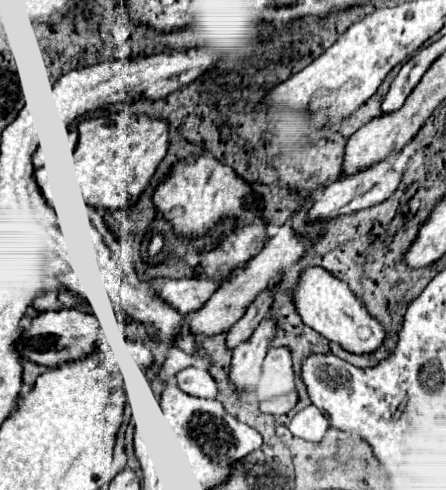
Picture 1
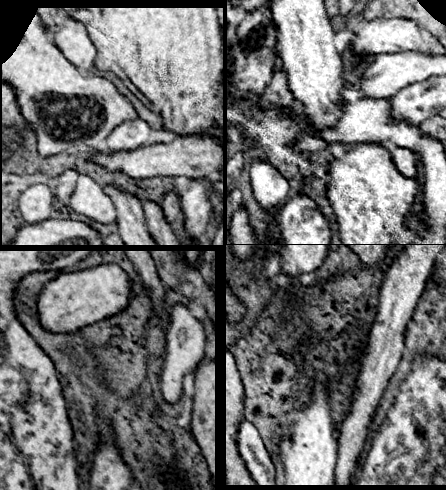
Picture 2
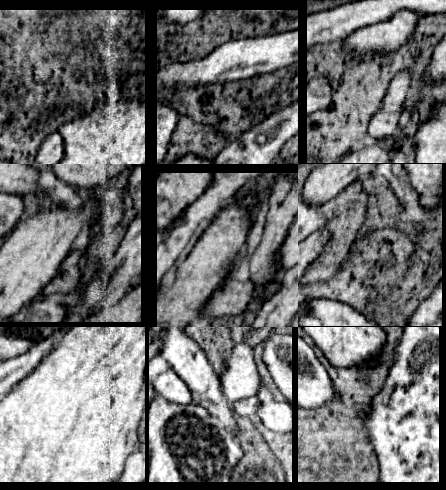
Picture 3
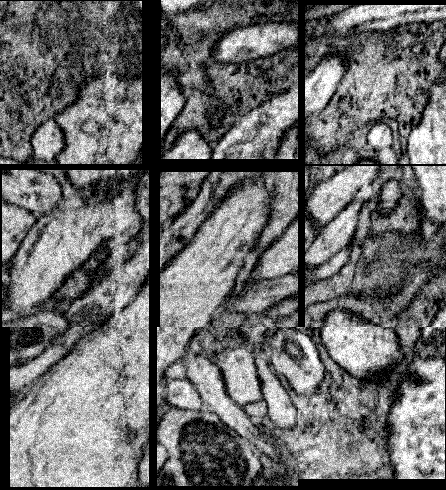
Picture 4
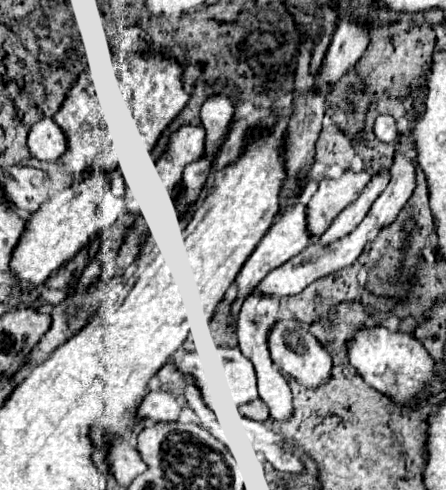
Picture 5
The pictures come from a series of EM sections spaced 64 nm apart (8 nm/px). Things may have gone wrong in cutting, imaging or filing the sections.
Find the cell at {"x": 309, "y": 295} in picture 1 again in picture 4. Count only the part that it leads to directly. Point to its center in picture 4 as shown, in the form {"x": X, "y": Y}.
{"x": 365, "y": 348}

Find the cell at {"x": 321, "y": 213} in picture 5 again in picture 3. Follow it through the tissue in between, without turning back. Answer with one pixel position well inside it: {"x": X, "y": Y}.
{"x": 341, "y": 170}

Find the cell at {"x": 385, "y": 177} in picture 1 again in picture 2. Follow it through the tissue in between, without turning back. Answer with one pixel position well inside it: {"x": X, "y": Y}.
{"x": 184, "y": 353}

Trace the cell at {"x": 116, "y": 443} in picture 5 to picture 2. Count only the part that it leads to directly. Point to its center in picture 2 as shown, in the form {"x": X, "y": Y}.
{"x": 71, "y": 39}

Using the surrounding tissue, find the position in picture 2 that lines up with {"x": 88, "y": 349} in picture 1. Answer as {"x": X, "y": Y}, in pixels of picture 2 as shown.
{"x": 214, "y": 90}

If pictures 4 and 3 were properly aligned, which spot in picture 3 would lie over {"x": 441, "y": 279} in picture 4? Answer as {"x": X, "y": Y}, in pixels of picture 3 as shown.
{"x": 430, "y": 276}

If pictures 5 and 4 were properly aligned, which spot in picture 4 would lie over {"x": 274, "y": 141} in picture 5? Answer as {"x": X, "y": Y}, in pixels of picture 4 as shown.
{"x": 271, "y": 141}

